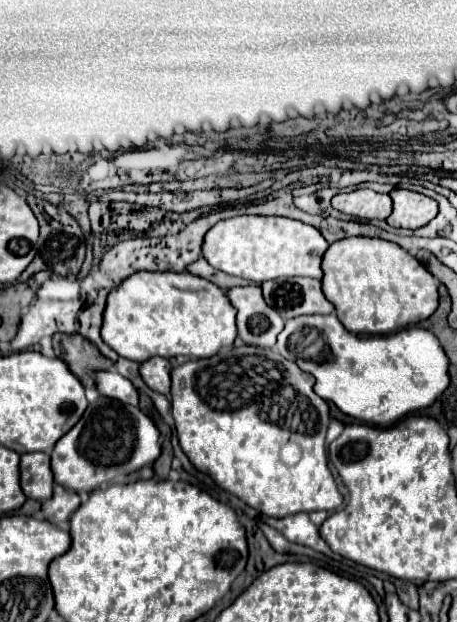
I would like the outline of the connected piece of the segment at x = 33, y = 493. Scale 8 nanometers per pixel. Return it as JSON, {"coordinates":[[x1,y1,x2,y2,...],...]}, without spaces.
{"coordinates":[[47,453,21,455,21,487,29,499,49,499,53,495,51,457]]}

